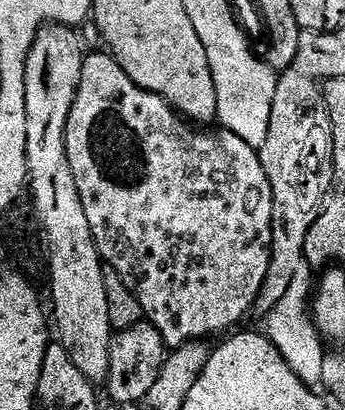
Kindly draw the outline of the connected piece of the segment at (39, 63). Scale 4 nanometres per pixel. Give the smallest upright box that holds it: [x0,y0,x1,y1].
[24,24,112,386]

